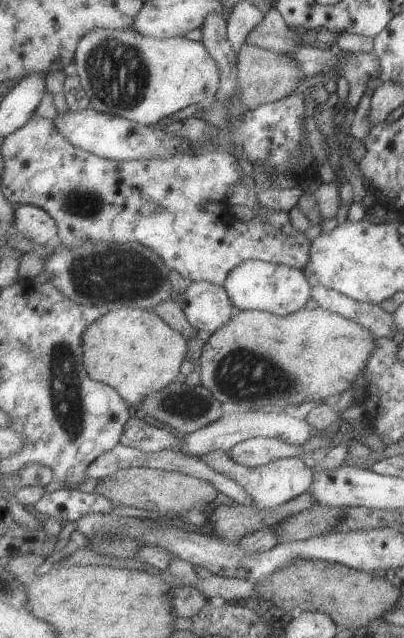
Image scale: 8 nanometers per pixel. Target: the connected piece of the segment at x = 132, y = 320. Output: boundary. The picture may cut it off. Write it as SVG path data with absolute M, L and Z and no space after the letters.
M122 308L98 318L85 331L85 366L89 374L111 385L136 408L142 399L172 385L188 355L188 338L151 310Z

